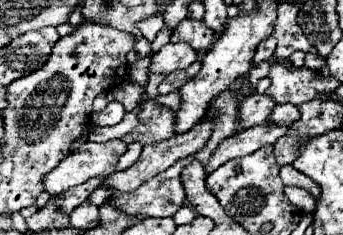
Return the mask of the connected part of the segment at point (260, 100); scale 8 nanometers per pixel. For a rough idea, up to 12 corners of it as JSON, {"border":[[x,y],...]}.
{"border":[[246,96],[240,102],[240,128],[270,120],[274,98]]}

